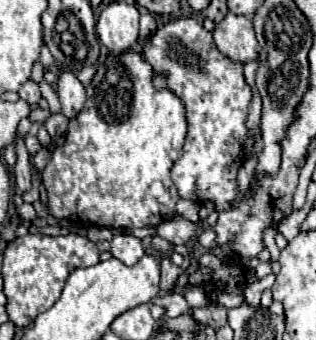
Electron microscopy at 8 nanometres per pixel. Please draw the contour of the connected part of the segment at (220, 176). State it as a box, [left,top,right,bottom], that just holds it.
[143,18,251,212]

